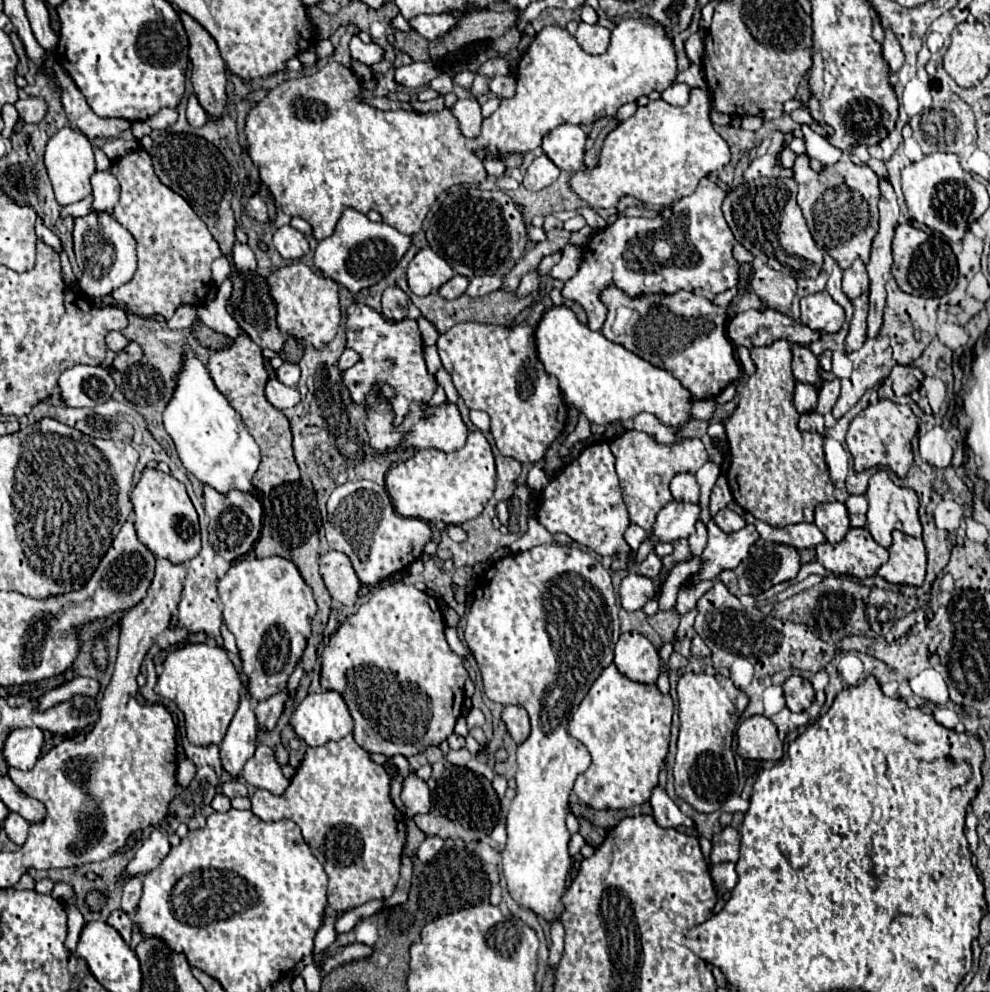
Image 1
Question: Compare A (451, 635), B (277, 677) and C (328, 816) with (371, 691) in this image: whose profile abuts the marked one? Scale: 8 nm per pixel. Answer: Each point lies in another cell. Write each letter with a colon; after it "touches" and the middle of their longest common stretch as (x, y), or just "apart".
A: touches (449, 645)
B: apart
C: touches (359, 745)

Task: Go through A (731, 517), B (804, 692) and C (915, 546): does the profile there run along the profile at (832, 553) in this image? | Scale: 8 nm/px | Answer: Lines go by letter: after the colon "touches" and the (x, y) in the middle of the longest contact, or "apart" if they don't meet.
A: apart
B: apart
C: touches (885, 562)

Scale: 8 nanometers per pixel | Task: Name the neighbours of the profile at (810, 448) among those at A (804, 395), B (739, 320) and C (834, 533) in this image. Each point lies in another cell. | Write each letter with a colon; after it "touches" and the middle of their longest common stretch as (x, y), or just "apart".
A: touches (793, 400)
B: touches (771, 343)
C: touches (818, 505)

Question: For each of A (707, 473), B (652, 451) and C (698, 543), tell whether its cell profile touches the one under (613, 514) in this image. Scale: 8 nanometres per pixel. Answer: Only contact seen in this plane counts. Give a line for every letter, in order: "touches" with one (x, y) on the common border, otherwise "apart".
A: apart
B: touches (618, 482)
C: apart

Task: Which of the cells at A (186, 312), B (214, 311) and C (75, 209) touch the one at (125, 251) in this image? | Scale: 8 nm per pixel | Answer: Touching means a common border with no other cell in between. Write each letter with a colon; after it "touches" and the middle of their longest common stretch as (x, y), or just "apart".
A: apart
B: apart
C: touches (83, 215)

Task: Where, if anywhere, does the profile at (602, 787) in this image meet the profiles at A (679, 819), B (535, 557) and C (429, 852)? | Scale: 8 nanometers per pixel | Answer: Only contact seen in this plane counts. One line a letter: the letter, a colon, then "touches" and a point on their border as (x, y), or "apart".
A: touches (651, 792)
B: touches (578, 739)
C: apart

